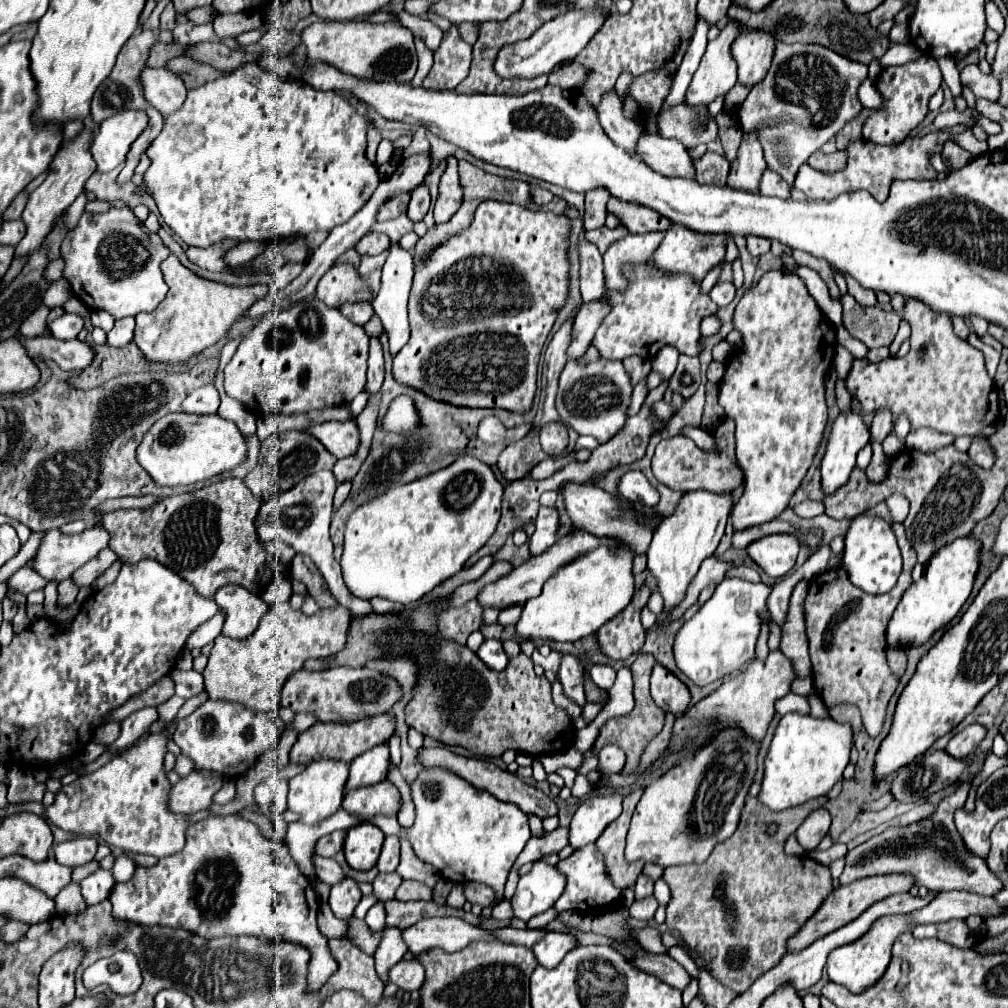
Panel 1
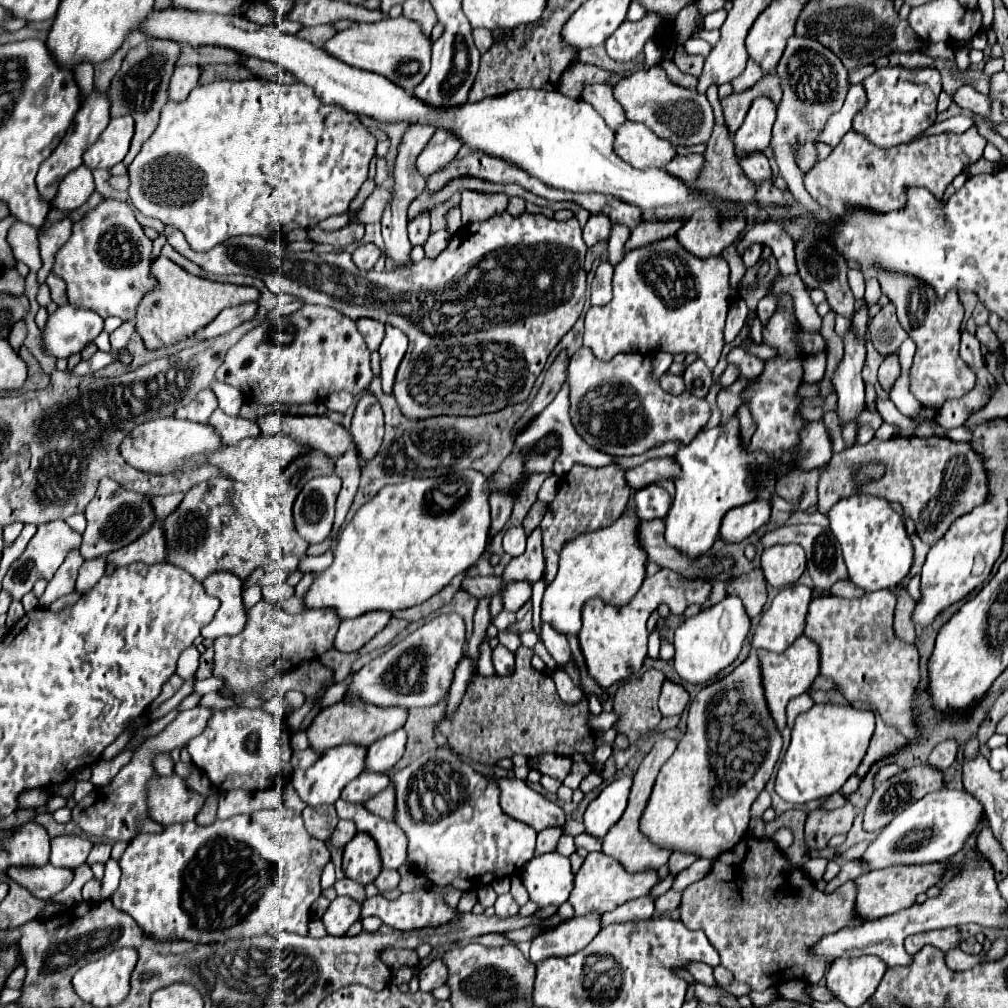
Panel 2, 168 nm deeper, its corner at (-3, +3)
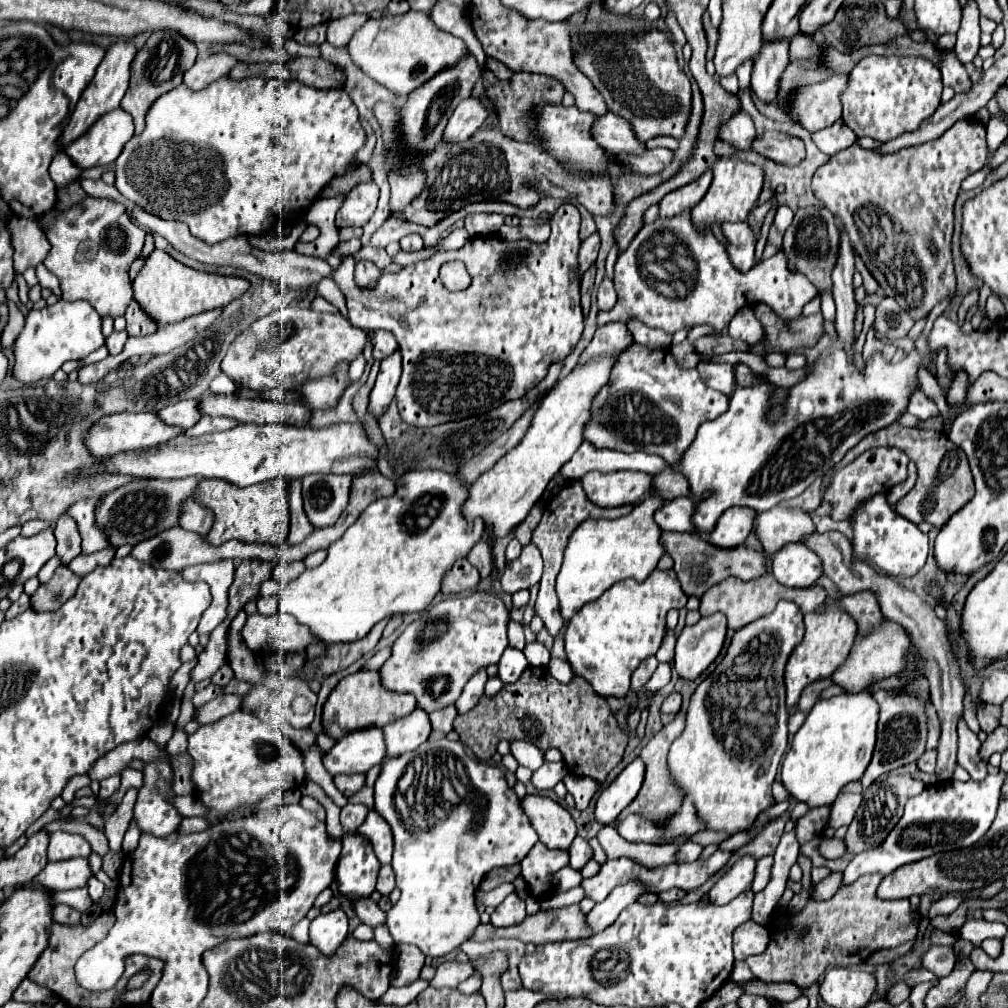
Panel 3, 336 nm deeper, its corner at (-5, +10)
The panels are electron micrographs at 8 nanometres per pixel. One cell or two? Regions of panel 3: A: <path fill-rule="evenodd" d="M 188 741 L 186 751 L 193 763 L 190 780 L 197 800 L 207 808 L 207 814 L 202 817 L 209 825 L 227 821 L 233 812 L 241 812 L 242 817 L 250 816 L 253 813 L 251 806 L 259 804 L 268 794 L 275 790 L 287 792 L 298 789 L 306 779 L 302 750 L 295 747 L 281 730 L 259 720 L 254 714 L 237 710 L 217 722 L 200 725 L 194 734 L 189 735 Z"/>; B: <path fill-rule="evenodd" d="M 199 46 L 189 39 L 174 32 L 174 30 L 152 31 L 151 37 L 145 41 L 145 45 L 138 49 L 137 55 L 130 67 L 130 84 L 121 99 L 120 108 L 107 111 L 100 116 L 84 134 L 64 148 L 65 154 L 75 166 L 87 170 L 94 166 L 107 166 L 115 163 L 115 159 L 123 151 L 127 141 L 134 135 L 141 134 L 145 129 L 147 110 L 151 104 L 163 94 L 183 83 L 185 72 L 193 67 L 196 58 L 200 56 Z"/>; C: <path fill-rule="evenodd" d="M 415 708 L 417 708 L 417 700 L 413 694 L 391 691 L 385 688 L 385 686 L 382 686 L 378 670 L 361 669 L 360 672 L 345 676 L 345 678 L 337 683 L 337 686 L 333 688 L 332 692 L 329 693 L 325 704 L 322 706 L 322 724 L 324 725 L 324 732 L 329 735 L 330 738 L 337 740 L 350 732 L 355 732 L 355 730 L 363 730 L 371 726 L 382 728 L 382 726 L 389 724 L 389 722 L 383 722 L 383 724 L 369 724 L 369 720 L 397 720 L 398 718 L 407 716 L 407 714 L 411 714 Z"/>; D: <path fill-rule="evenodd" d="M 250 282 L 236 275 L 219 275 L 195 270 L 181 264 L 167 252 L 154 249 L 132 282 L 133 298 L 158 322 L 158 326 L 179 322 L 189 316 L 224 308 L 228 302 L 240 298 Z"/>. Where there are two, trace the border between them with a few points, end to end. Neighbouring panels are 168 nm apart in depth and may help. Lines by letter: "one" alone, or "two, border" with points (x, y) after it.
A: one
B: two, border (120, 107), (130, 115), (134, 134)
C: one
D: one

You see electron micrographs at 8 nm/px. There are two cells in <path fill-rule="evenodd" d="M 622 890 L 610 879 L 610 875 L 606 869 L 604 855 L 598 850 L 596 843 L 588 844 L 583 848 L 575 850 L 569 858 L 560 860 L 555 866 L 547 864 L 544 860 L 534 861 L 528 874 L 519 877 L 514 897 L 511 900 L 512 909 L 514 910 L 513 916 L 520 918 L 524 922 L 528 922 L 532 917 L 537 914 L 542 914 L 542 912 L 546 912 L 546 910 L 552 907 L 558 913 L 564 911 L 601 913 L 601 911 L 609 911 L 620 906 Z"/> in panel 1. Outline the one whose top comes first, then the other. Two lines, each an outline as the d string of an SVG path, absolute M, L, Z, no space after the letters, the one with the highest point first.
M596 843L575 850L569 858L560 860L557 868L566 875L567 879L563 894L553 906L558 913L564 911L601 913L601 911L609 911L620 906L623 889L617 887L610 879L604 855L598 850Z
M544 860L534 861L528 874L519 877L511 904L516 918L528 922L554 906L566 887L566 875Z

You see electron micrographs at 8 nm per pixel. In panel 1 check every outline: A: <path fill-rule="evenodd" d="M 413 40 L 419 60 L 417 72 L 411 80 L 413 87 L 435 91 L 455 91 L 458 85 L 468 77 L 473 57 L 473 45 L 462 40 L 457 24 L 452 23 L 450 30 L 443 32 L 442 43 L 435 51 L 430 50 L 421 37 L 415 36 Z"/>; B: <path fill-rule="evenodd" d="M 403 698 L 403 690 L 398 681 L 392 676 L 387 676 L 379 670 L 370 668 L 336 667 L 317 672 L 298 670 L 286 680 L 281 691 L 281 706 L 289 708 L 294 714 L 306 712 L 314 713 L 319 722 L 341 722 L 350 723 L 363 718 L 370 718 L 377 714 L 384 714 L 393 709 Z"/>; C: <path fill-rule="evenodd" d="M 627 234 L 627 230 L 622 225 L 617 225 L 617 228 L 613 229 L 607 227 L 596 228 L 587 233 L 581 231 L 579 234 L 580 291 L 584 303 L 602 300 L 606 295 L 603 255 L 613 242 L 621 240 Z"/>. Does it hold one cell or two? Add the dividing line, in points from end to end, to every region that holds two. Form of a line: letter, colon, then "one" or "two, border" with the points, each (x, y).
A: two, border (433, 51), (432, 65), (423, 78), (421, 86)
B: one
C: two, border (585, 233), (584, 238), (594, 245), (602, 255)

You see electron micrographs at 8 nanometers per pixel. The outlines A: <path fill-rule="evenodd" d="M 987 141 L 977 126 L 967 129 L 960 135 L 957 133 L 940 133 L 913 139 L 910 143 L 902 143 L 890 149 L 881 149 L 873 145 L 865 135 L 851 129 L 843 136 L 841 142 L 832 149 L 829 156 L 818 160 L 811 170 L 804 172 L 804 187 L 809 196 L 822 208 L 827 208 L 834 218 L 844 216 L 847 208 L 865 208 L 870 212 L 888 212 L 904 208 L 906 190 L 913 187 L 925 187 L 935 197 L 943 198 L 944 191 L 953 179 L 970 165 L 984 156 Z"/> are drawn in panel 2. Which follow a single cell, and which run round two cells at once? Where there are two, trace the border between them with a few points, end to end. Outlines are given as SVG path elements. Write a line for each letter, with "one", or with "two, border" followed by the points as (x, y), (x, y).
A: one

